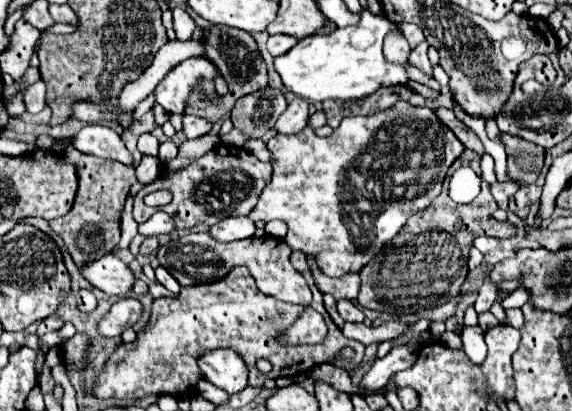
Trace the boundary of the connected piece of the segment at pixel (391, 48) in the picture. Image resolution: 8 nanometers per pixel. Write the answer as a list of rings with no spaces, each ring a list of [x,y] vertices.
[[[392,30],[386,38],[384,38],[384,57],[389,62],[406,63],[411,52],[408,42],[398,36],[396,30]]]

